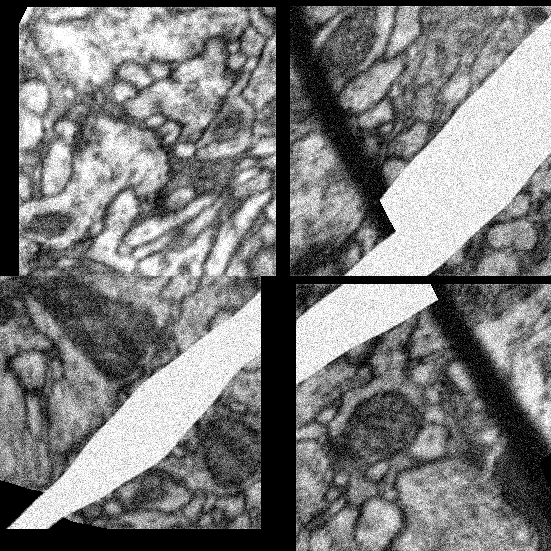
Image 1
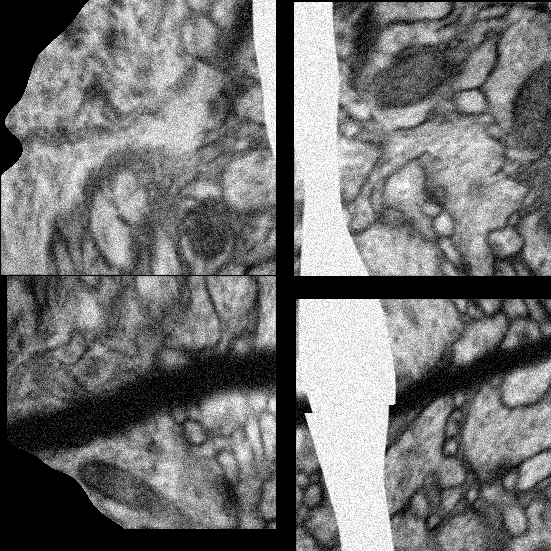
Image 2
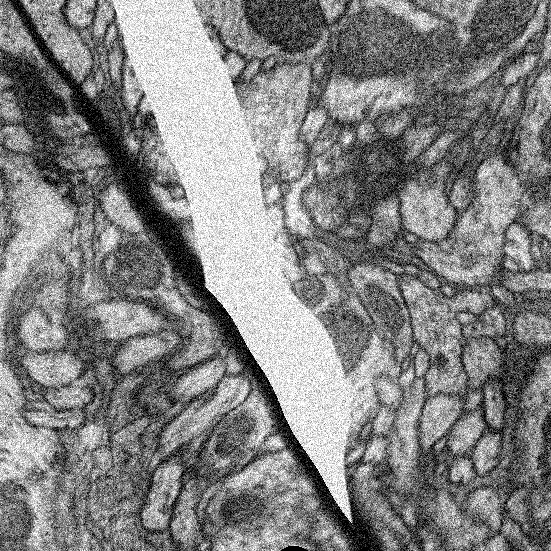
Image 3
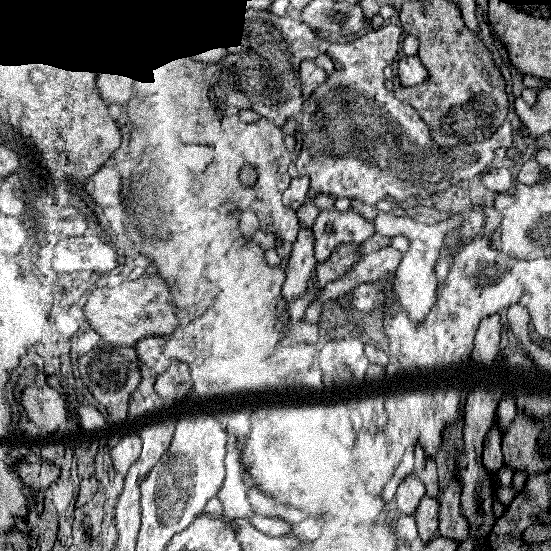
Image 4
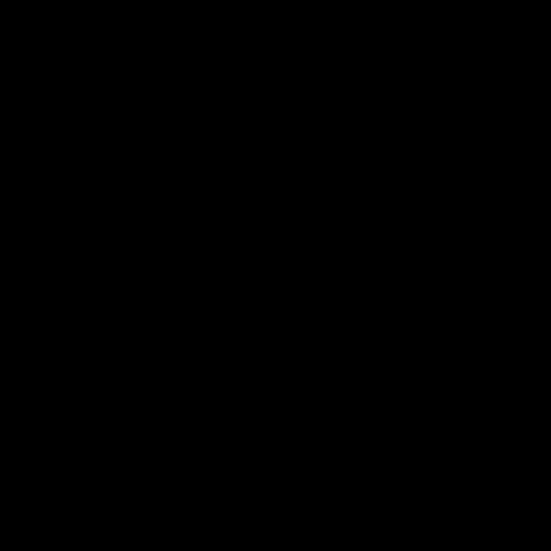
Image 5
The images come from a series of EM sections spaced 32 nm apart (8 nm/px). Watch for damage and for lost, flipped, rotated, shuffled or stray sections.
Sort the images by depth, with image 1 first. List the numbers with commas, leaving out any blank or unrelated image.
1, 4, 2, 3

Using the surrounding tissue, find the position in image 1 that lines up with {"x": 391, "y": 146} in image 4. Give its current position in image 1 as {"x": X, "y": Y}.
{"x": 71, "y": 301}

